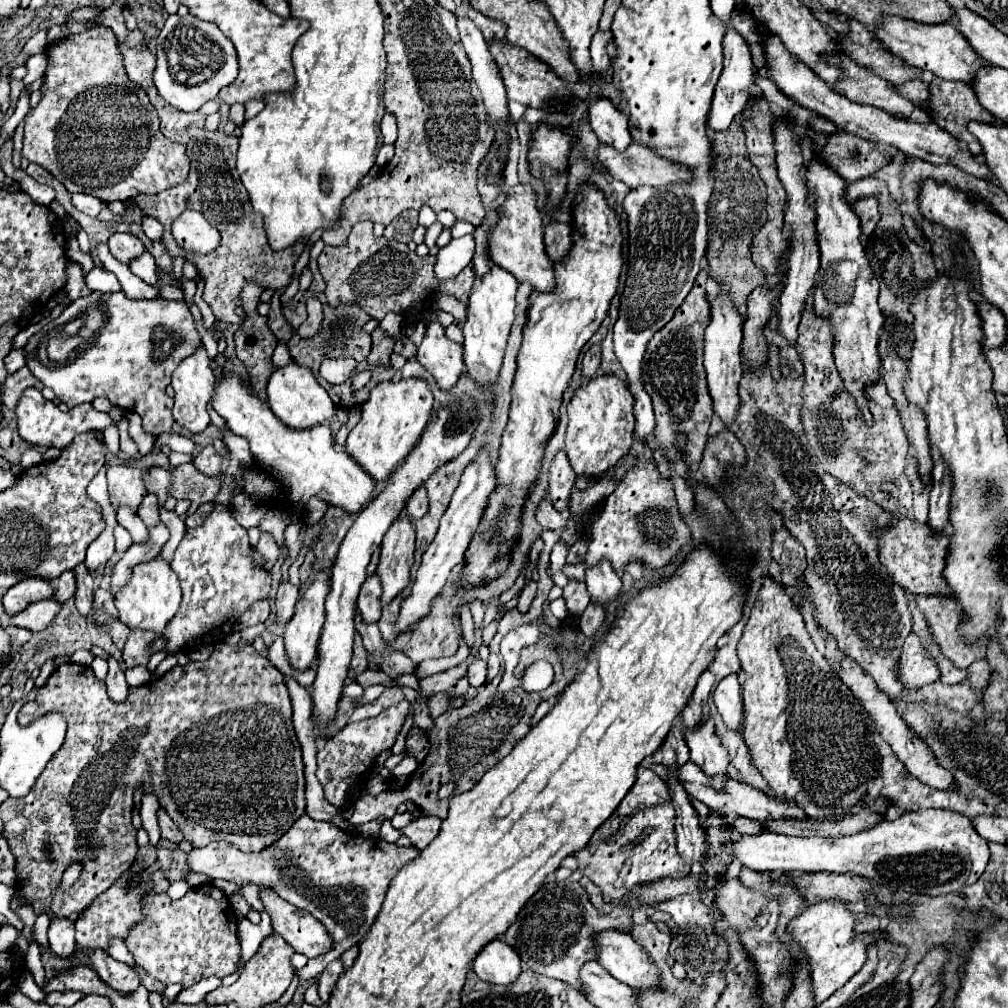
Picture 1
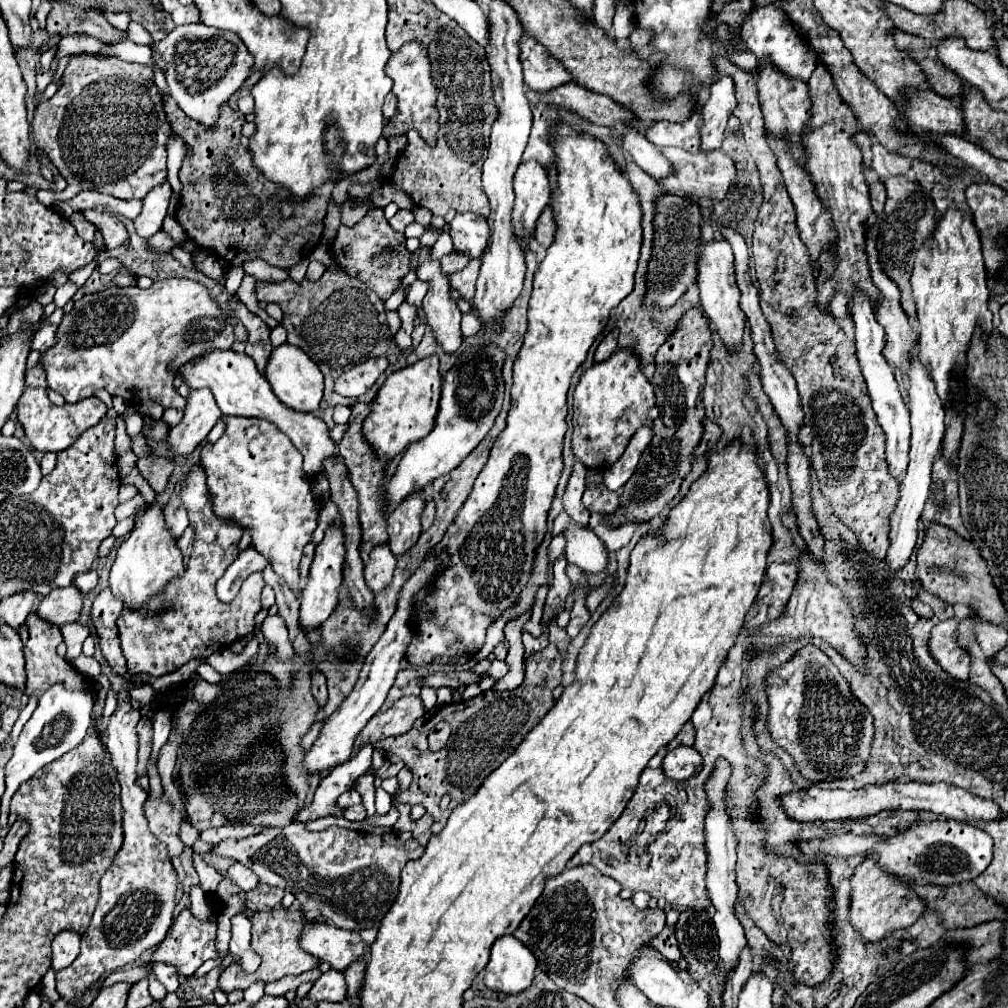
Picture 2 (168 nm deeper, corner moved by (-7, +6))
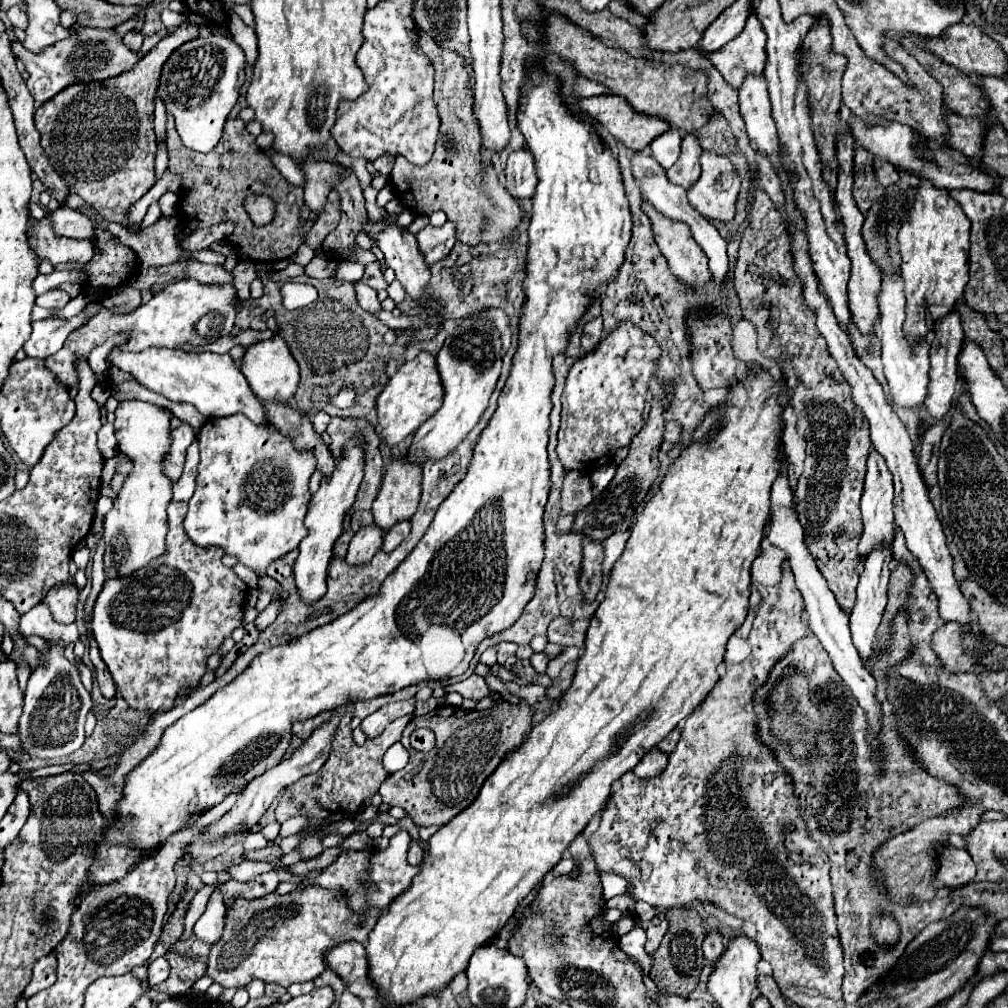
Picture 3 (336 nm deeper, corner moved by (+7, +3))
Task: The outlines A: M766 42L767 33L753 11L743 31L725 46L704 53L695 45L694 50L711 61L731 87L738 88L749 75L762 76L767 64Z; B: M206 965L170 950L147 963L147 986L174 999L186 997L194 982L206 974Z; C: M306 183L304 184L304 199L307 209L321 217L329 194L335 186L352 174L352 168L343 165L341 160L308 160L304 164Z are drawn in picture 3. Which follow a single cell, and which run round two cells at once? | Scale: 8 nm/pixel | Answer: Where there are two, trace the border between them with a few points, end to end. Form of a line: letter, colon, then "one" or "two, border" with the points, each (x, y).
A: one
B: two, border (167, 954), (170, 972), (154, 988)
C: one

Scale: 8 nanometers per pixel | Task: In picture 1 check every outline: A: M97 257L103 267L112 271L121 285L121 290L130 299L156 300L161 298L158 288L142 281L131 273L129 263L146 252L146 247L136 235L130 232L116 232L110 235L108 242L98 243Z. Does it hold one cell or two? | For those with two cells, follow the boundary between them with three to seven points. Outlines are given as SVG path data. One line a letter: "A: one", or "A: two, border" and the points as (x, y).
A: two, border (107, 242), (109, 252), (127, 265)

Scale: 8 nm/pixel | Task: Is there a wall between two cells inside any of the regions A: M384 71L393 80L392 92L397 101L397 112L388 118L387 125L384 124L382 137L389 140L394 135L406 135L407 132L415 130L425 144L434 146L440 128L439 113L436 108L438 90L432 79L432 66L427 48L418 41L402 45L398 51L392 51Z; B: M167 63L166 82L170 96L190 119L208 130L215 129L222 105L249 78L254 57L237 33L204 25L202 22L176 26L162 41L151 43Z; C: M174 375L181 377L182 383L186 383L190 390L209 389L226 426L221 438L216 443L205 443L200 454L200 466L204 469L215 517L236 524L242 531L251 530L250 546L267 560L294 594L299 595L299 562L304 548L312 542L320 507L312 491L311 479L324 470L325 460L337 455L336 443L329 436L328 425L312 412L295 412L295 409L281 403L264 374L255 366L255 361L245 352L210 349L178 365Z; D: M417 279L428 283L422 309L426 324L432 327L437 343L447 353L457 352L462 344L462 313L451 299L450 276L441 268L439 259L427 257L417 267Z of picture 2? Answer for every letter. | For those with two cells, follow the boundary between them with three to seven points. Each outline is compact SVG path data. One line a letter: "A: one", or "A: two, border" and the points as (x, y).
A: one
B: one
C: two, border (222, 416), (231, 414), (269, 420), (301, 453), (302, 471), (310, 479)
D: one

